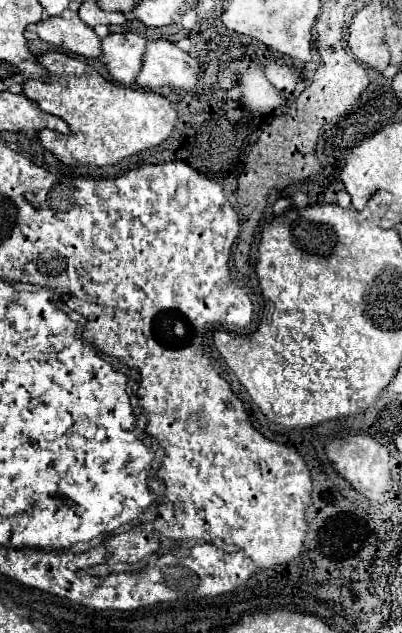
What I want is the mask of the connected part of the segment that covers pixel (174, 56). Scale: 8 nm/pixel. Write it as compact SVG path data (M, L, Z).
M147 40L137 86L147 90L161 90L173 86L175 90L195 90L199 64L187 52L179 50L167 40Z

